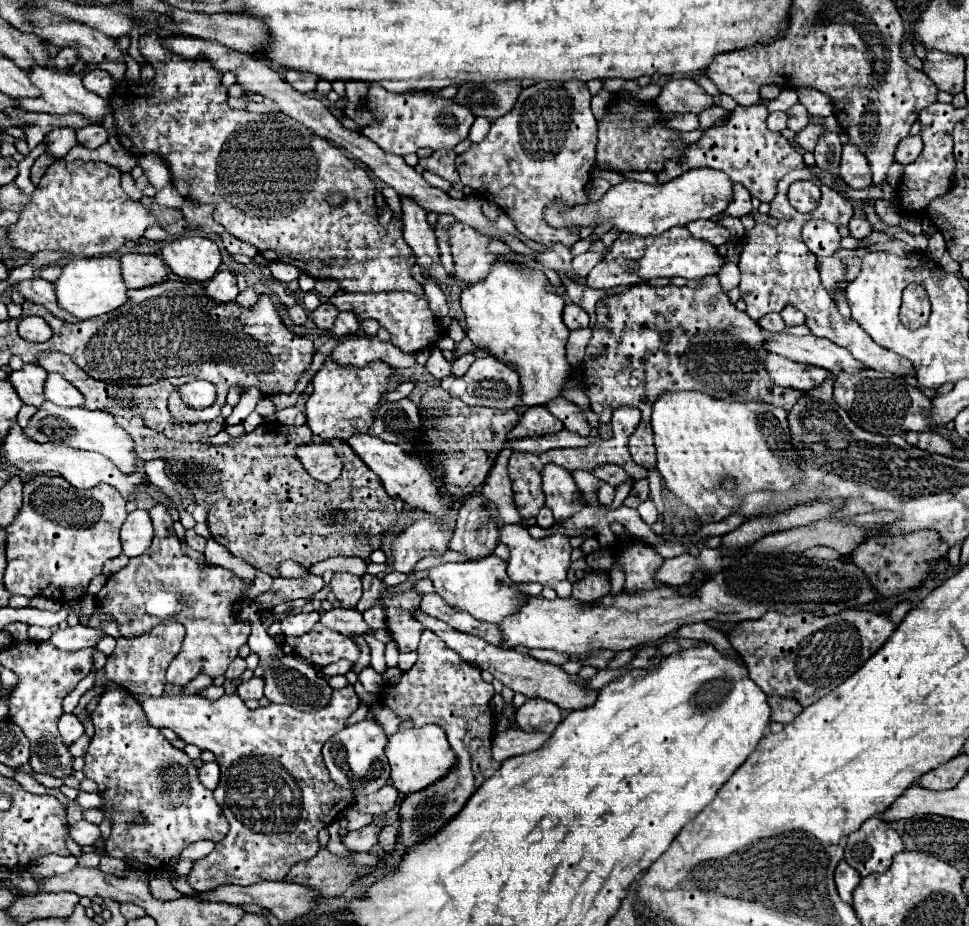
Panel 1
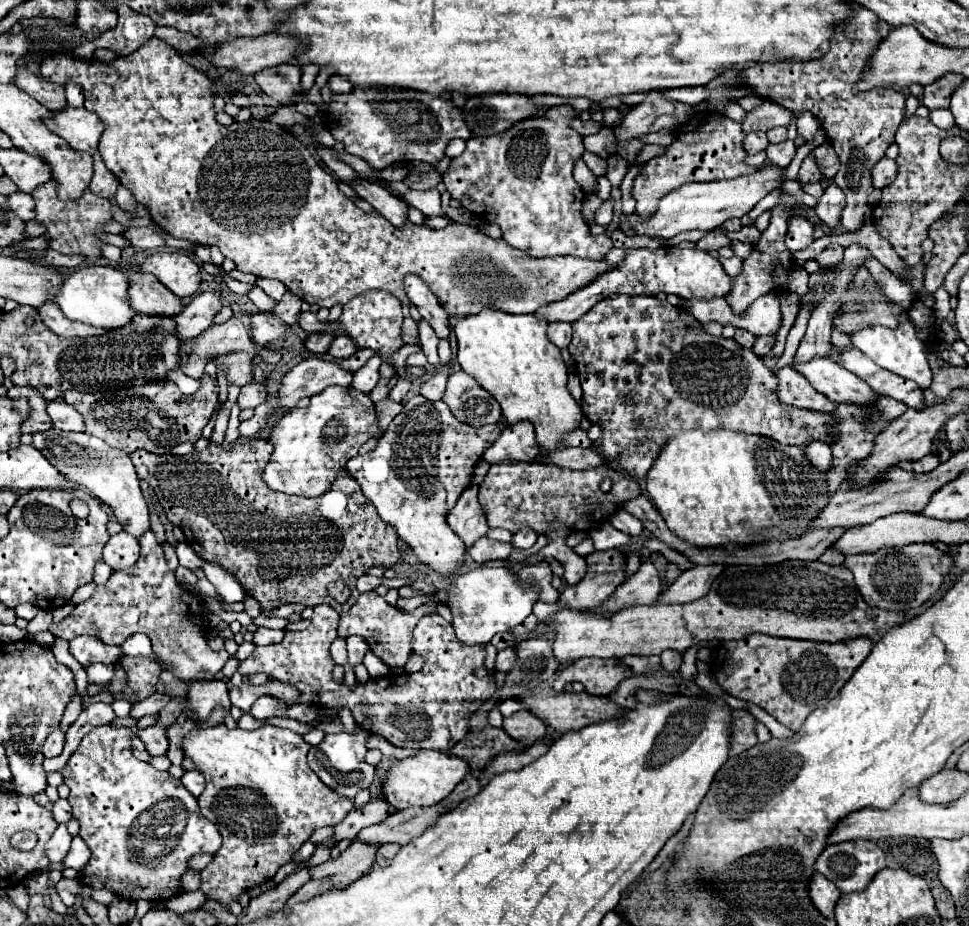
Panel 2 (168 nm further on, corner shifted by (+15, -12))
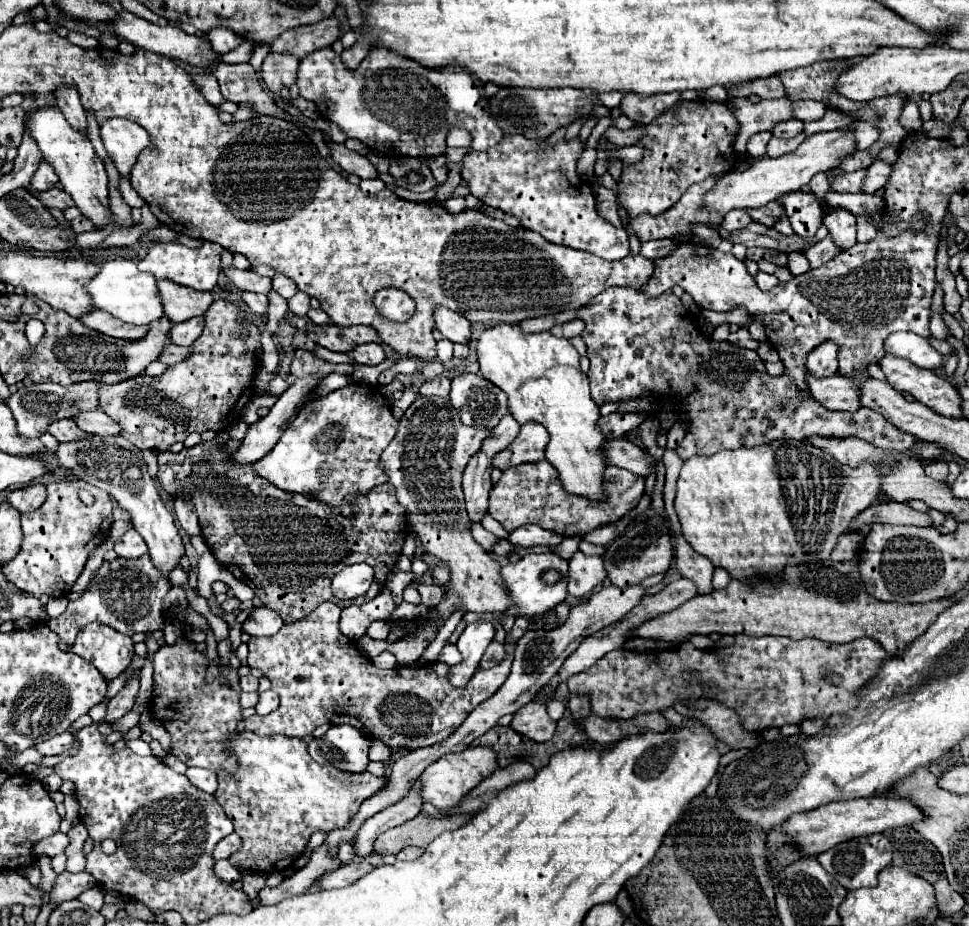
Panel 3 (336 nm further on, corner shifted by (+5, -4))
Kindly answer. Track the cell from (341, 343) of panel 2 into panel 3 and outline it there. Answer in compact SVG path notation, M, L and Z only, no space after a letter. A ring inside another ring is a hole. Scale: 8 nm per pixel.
M361 343L351 351L351 357L363 365L377 365L385 359L385 353L379 343Z

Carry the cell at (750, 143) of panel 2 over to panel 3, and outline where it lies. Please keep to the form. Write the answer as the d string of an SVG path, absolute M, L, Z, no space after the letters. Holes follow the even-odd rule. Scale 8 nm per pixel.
M763 131L763 133L755 133L749 143L747 143L747 153L753 155L755 159L761 159L765 155L765 149L767 149L767 143L771 139L771 131Z

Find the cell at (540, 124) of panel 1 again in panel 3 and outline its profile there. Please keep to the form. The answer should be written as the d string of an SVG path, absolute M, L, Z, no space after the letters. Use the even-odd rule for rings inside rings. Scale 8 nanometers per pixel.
M505 135L497 145L493 145L487 151L469 151L463 157L463 167L461 167L461 177L467 181L469 191L481 199L485 205L501 209L521 221L523 229L539 233L543 239L551 243L559 243L565 247L573 249L583 249L589 253L599 255L601 259L607 261L617 261L629 255L629 239L625 229L613 227L609 221L599 217L595 209L595 197L591 185L587 185L579 173L577 173L577 161L585 149L583 141L575 137L573 141L557 141L551 147L541 147L545 139L523 139L515 141L515 135Z

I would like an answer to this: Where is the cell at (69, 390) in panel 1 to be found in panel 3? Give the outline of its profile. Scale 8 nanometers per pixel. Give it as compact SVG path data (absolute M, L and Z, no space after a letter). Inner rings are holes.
M101 409L77 413L73 421L79 425L79 429L91 435L117 435L119 433L119 425L111 417L107 417Z

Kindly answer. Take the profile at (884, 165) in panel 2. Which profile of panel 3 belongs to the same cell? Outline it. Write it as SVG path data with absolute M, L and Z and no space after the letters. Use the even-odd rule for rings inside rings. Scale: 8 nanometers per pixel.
M875 159L875 161L871 163L871 167L867 169L867 179L865 179L865 183L863 183L863 191L865 191L865 193L875 193L877 189L885 187L885 181L889 179L891 169L893 169L893 167L891 167L889 163L885 163L885 161L881 161L881 159Z

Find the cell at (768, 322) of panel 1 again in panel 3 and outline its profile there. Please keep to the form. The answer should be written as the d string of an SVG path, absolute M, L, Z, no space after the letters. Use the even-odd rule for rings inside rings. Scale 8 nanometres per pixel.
M741 327L737 333L731 333L729 341L735 343L735 345L739 345L739 347L747 347L747 349L757 349L759 347L759 341L755 341L751 337L751 333L749 333L747 327Z

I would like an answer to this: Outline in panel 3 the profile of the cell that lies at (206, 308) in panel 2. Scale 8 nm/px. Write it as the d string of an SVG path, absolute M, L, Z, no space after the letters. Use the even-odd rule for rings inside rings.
M203 315L199 317L191 317L187 321L181 321L181 323L175 323L173 329L171 329L171 341L175 345L183 345L183 347L191 347L193 341L203 333Z

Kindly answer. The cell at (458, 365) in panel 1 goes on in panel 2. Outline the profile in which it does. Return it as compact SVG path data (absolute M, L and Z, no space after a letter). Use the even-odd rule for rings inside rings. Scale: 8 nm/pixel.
M435 373L435 375L431 375L431 377L421 385L419 395L423 395L423 397L429 399L429 401L437 401L437 399L443 397L445 385L447 385L447 377L441 375L441 373Z

